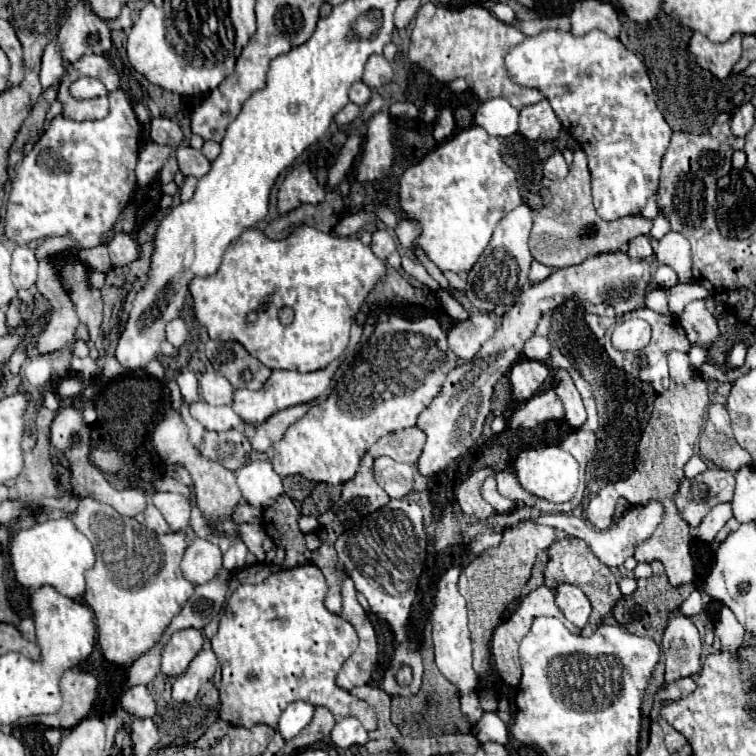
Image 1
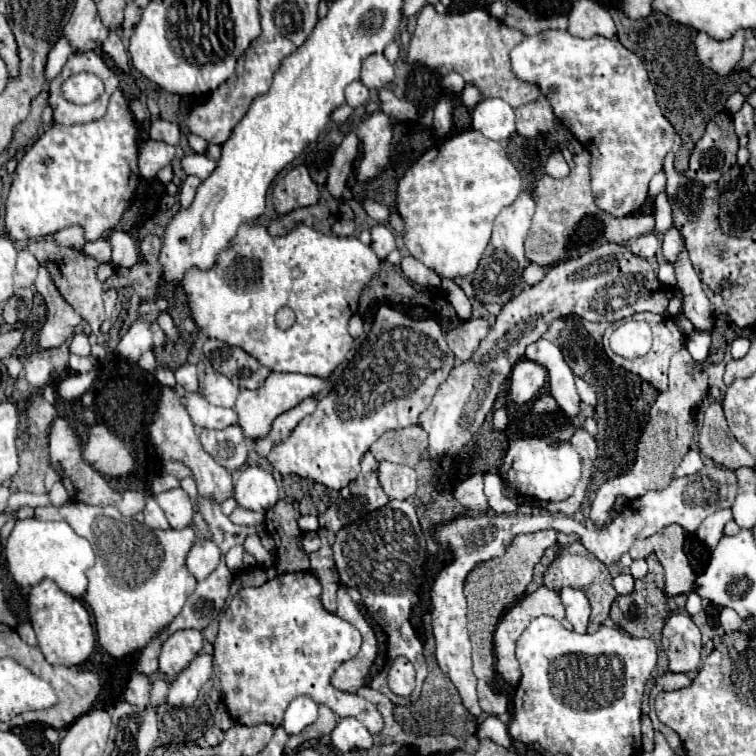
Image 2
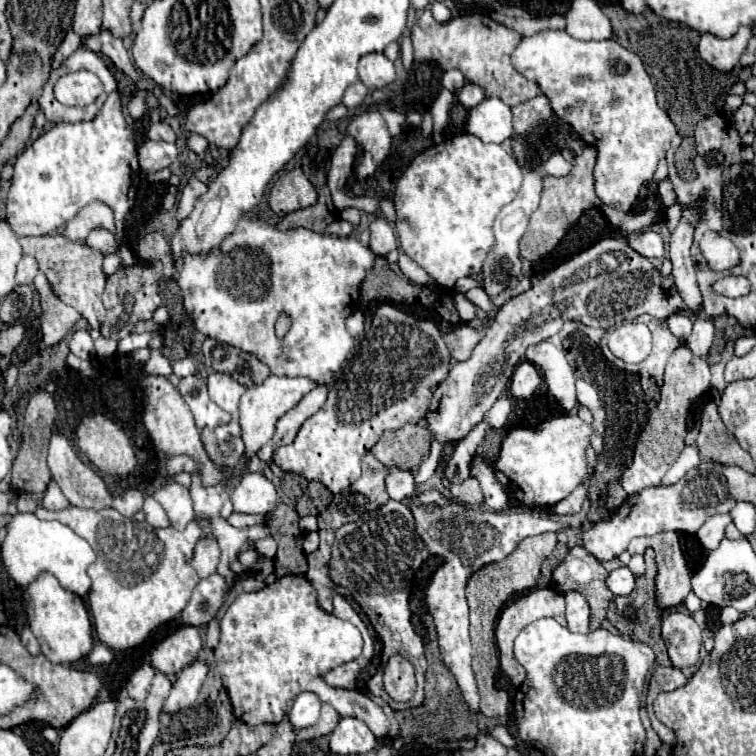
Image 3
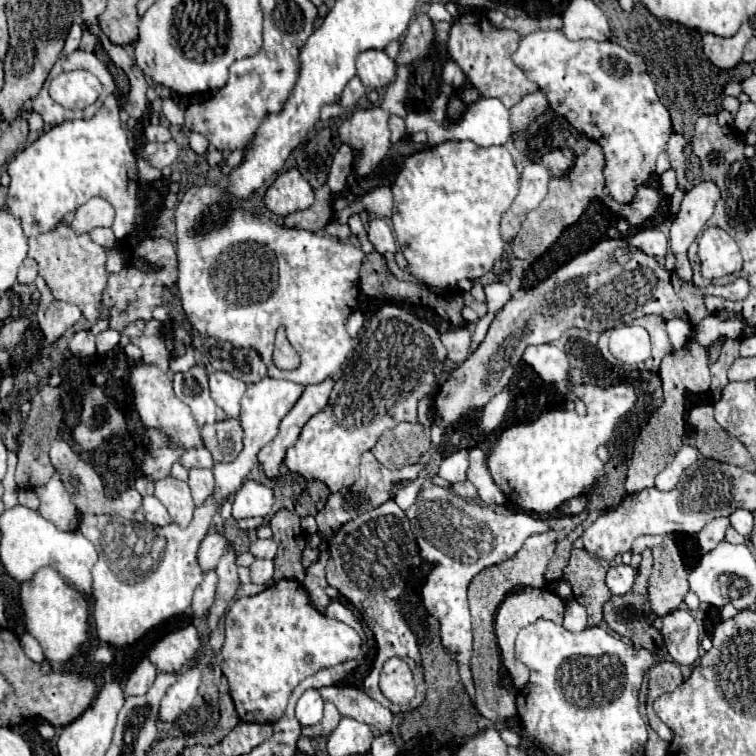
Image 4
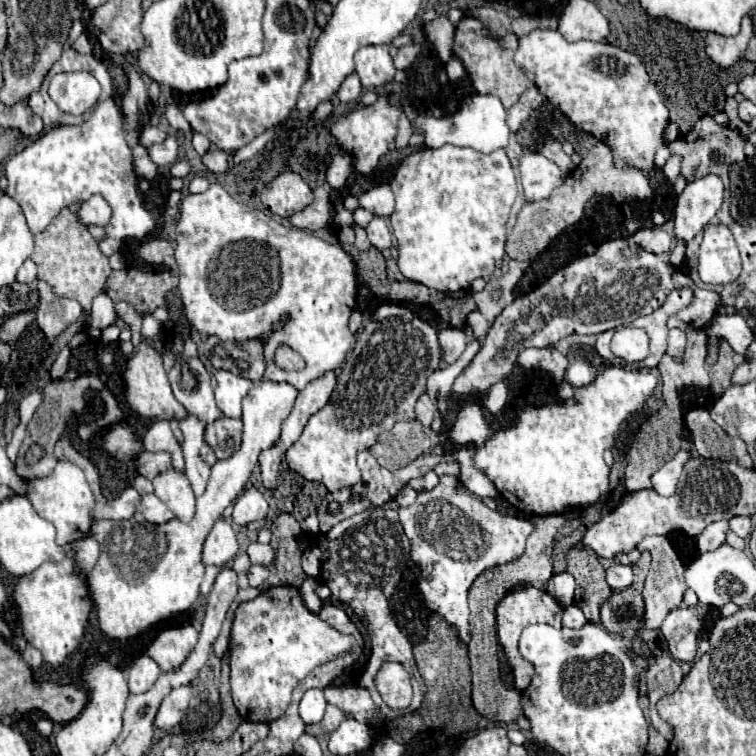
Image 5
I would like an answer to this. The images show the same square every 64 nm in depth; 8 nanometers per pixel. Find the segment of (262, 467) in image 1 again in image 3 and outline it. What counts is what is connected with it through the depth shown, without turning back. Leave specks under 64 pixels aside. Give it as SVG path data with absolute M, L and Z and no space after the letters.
M246 472L232 494L234 512L238 514L270 514L276 508L276 490L262 474Z

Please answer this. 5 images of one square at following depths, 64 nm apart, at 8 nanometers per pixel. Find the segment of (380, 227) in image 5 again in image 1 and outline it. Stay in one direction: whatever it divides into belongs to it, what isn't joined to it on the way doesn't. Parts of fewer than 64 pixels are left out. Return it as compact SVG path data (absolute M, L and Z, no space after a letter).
M378 228L378 230L374 230L370 248L374 250L374 254L376 254L380 260L386 260L386 258L396 250L394 238L392 238L392 234L388 232L388 228Z

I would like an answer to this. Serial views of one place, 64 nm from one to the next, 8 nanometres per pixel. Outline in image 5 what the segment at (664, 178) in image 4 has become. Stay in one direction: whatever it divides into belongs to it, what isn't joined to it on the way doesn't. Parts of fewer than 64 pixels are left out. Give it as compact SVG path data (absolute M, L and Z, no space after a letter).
M674 154L674 156L670 156L670 160L664 164L664 176L666 176L666 180L670 182L670 184L674 184L674 180L676 180L676 176L680 174L680 162L682 162L682 158L678 156L678 154Z

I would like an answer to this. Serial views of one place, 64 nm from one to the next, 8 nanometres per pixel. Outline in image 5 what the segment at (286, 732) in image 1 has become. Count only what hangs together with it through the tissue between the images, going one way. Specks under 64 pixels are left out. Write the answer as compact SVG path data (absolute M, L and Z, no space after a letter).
M314 688L314 690L306 690L306 694L300 700L300 716L306 724L316 724L322 720L324 716L324 708L326 708L326 698L324 692Z

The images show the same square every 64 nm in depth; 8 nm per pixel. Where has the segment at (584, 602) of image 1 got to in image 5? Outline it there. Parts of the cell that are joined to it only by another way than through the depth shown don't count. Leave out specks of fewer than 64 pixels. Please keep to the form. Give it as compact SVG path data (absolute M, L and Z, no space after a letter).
M568 606L564 610L564 616L562 616L562 626L566 628L582 628L586 624L586 618L584 618L584 612L578 608L578 606Z

